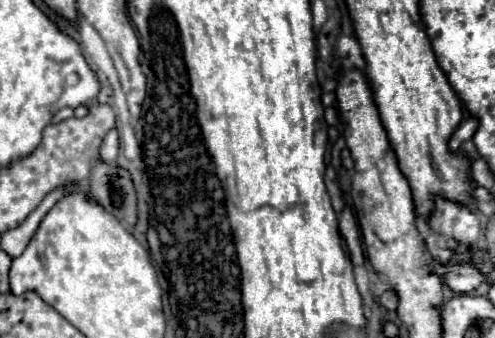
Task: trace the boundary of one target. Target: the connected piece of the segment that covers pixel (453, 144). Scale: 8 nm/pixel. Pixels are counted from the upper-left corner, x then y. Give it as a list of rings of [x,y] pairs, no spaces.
[[[470,117],[463,121],[453,134],[449,142],[449,149],[451,149],[453,153],[457,153],[457,151],[461,149],[464,141],[469,141],[472,139],[475,131],[477,130],[478,124],[479,122],[475,119],[475,117]]]

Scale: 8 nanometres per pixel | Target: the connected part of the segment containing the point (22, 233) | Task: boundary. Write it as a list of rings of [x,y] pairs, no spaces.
[[[71,185],[69,189],[57,189],[53,191],[51,195],[47,195],[41,205],[23,221],[23,225],[3,233],[3,239],[1,239],[1,249],[5,249],[11,257],[19,257],[23,253],[23,249],[27,247],[27,241],[31,241],[31,237],[35,235],[35,229],[39,229],[39,221],[43,221],[43,217],[47,215],[47,211],[59,201],[61,195],[73,191],[75,187]]]

